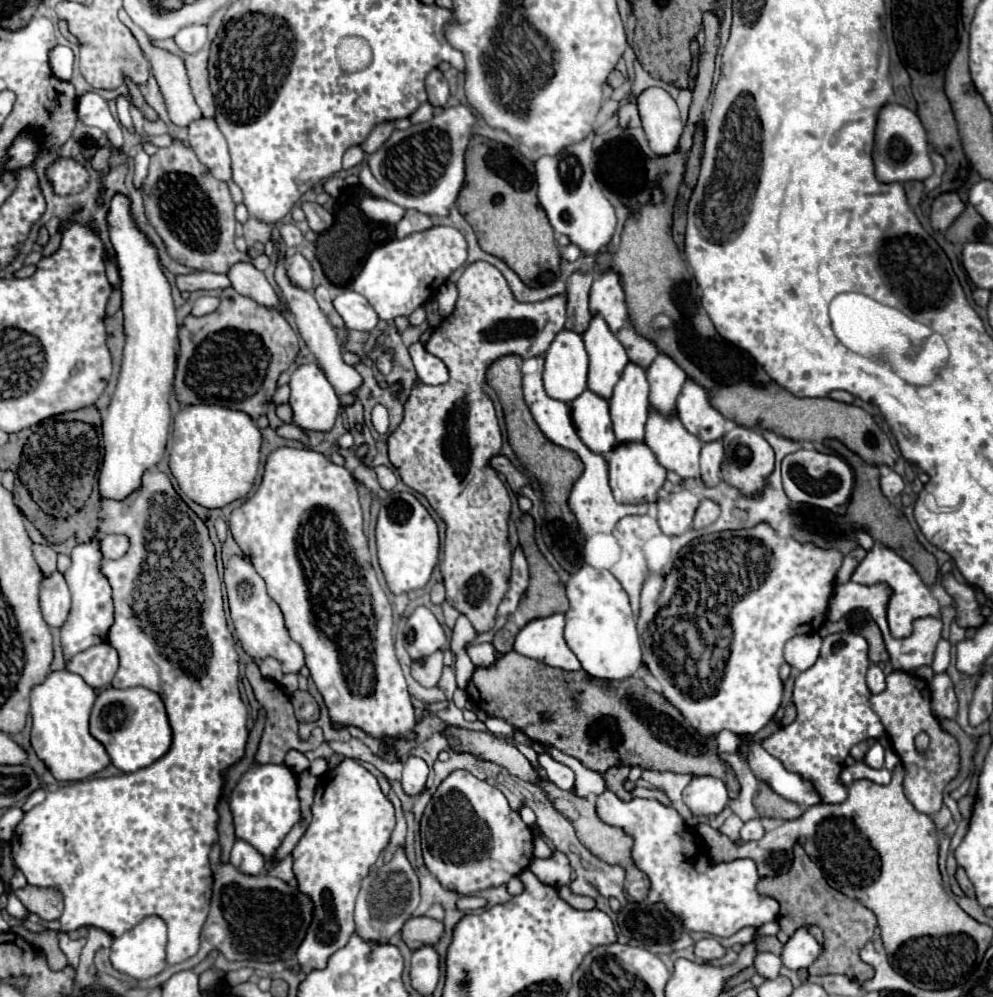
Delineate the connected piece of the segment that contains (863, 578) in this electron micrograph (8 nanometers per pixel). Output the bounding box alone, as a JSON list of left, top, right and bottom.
[852,543,940,639]

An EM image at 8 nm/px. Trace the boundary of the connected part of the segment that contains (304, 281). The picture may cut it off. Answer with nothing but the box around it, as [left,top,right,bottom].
[286,253,314,291]

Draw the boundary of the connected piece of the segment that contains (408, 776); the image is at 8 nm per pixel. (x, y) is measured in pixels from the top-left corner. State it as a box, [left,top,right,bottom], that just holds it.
[402,757,428,797]

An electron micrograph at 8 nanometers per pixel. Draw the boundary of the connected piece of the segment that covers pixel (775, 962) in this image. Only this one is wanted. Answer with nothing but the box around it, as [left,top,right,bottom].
[754,953,782,979]

